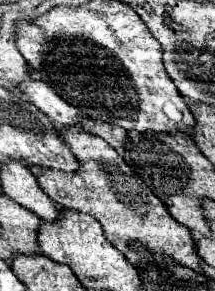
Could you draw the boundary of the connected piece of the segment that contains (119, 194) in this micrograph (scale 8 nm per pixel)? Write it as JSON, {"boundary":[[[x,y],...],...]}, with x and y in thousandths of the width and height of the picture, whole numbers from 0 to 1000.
{"boundary":[[[312,430],[302,443],[265,450],[274,471],[321,498],[321,512],[340,519],[340,533],[367,546],[367,588],[340,595],[293,595],[293,588],[237,588],[228,574],[153,574],[163,615],[181,629],[181,643],[293,718],[358,718],[386,732],[414,732],[433,753],[451,753],[479,780],[479,801],[498,814],[507,835],[526,835],[619,911],[665,918],[684,904],[740,904],[758,876],[805,883],[823,904],[888,918],[907,931],[926,931],[926,904],[916,904],[916,856],[888,814],[888,794],[870,780],[851,780],[833,759],[814,759],[795,746],[795,732],[777,725],[777,711],[740,691],[740,677],[712,670],[712,656],[628,601],[628,588],[553,540],[553,526],[470,471],[405,457],[386,436],[367,430]]]}

